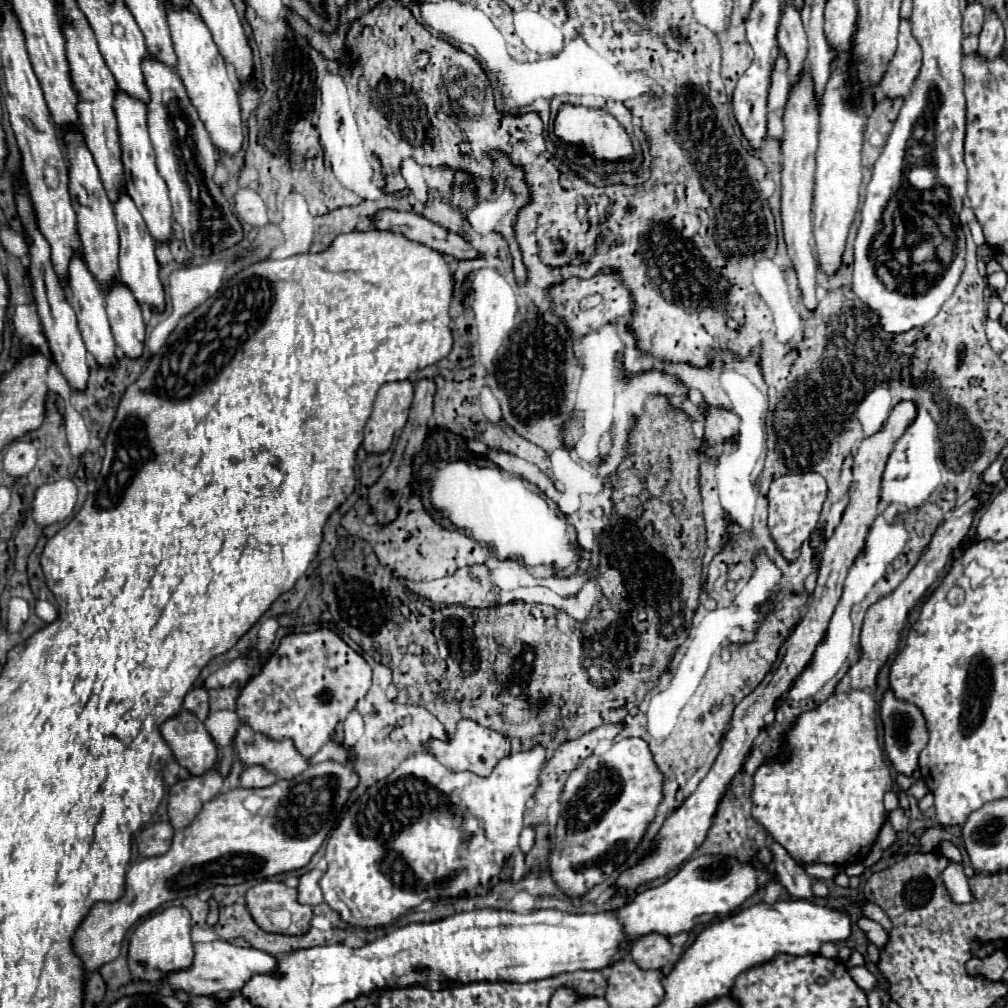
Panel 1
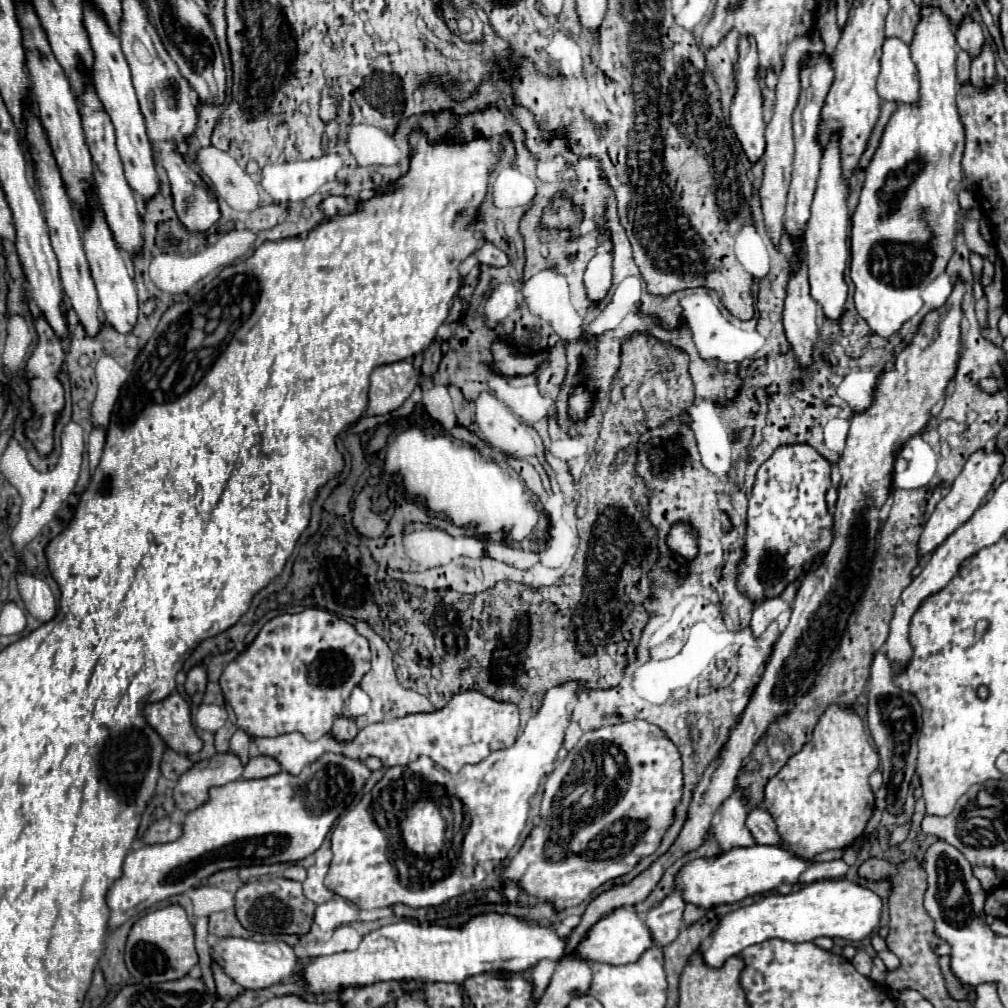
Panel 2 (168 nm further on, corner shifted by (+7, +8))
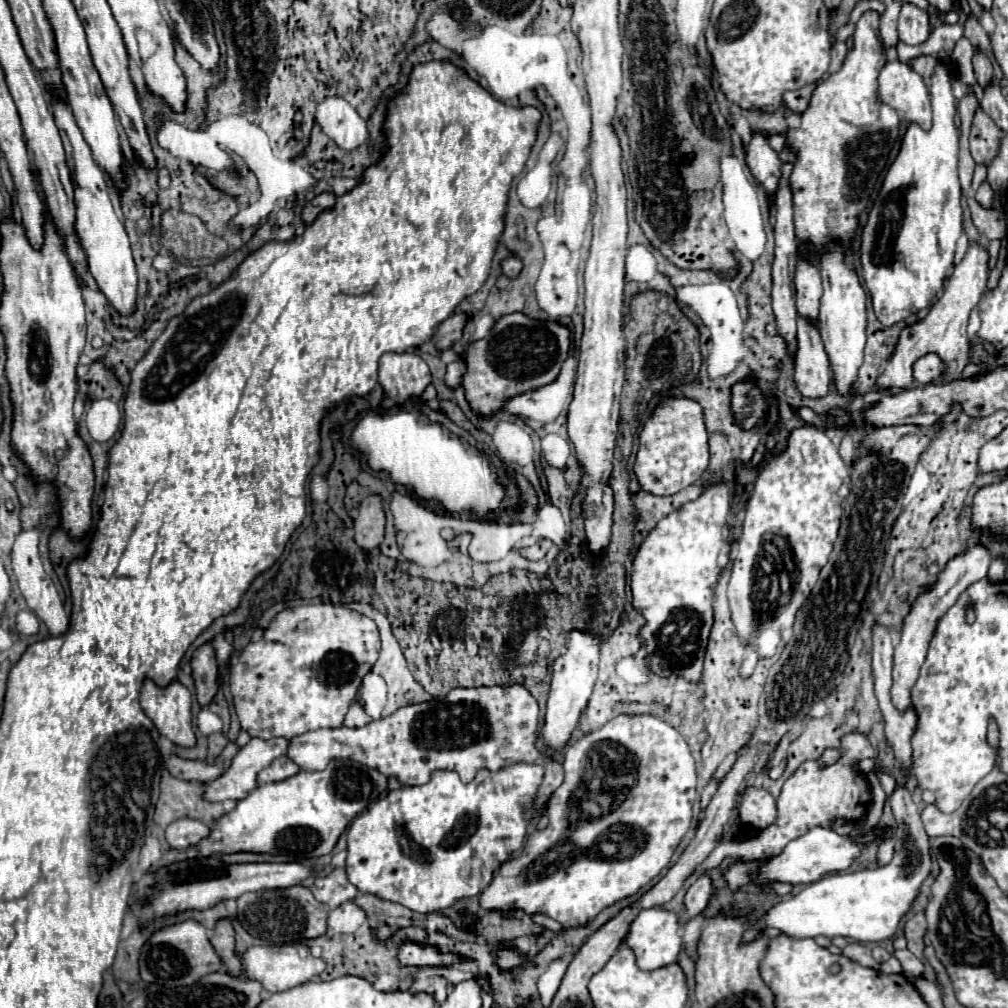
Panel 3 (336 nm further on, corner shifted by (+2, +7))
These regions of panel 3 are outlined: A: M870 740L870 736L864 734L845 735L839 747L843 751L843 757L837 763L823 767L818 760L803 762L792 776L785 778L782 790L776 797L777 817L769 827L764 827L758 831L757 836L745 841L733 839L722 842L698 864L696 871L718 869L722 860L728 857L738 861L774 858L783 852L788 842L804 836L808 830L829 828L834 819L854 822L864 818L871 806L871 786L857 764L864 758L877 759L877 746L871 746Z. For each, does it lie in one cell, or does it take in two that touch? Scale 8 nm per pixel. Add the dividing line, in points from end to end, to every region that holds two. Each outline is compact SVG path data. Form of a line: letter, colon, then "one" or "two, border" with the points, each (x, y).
A: one

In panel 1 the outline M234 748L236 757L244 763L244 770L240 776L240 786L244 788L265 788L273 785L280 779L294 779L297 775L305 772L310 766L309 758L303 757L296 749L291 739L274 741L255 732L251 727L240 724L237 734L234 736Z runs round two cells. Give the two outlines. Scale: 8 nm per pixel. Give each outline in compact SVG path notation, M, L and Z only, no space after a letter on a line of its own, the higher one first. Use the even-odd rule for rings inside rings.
M245 723L238 727L233 742L244 766L261 765L280 779L294 779L310 766L309 758L299 753L291 739L274 741Z
M261 765L244 766L240 776L240 786L244 788L265 788L277 781L277 775Z

